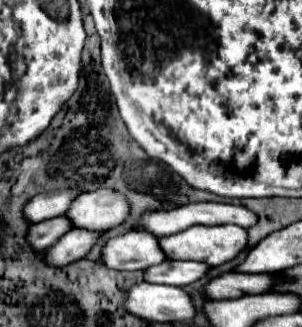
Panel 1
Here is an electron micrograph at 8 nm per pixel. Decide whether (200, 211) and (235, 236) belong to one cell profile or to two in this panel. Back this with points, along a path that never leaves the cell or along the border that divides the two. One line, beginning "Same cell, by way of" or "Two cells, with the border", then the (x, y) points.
Two cells, with the border (159, 237), (172, 236), (196, 225), (220, 226), (221, 224), (236, 224), (247, 229)

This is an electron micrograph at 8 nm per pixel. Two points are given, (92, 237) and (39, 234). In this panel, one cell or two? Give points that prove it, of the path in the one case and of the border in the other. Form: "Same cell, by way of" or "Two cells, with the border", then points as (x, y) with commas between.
Two cells, with the border (47, 251), (59, 238), (62, 238), (74, 227)

